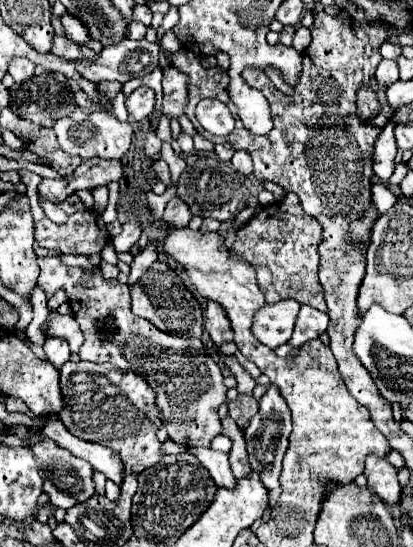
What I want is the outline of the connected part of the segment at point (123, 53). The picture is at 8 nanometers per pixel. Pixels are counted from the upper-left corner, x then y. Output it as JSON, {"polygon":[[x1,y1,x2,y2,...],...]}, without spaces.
{"polygon":[[122,40,120,44,106,46,90,66,80,66,72,60,76,72,98,84,100,80,118,80,128,82,132,78,142,78,150,74,158,64,158,44,150,44,142,40]]}

